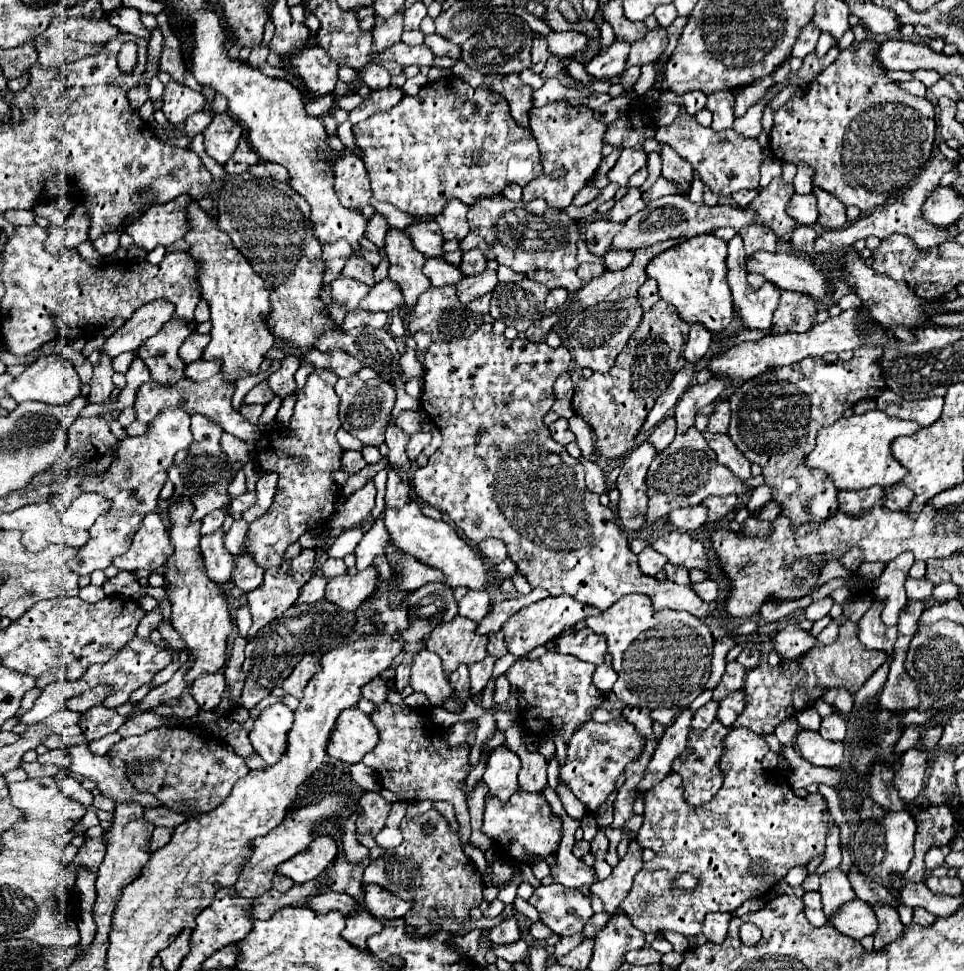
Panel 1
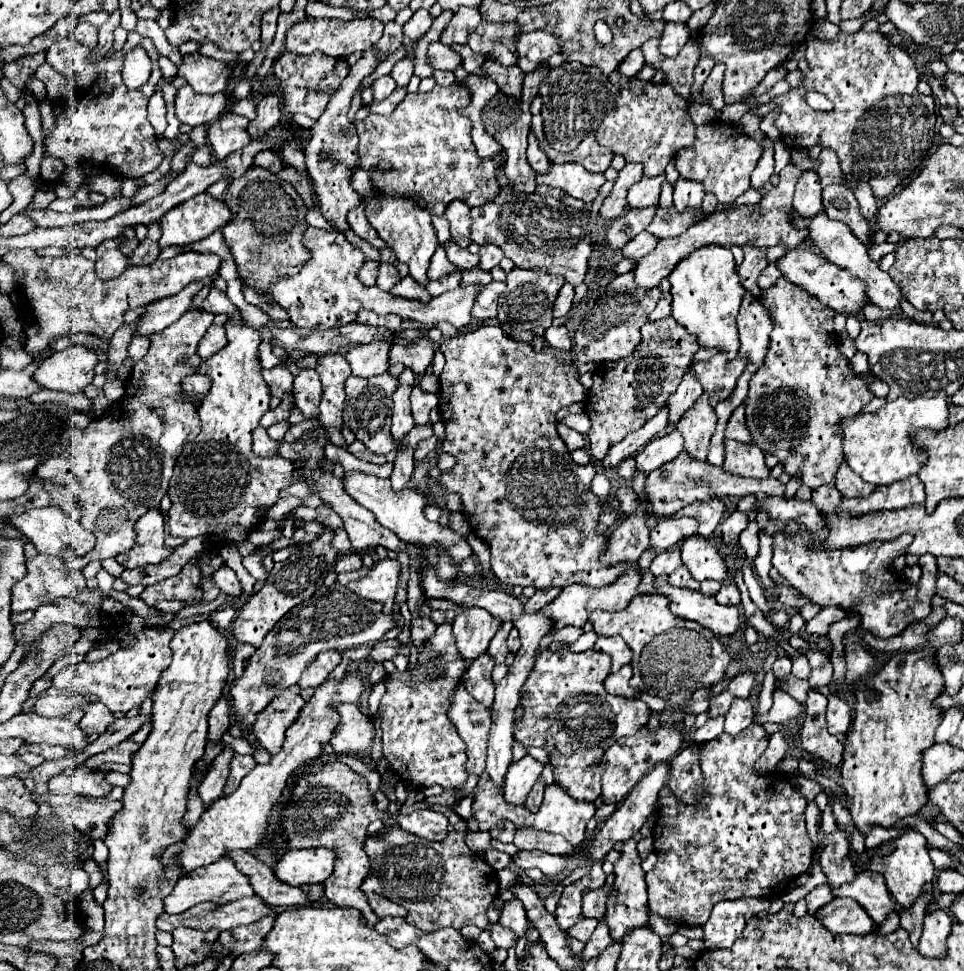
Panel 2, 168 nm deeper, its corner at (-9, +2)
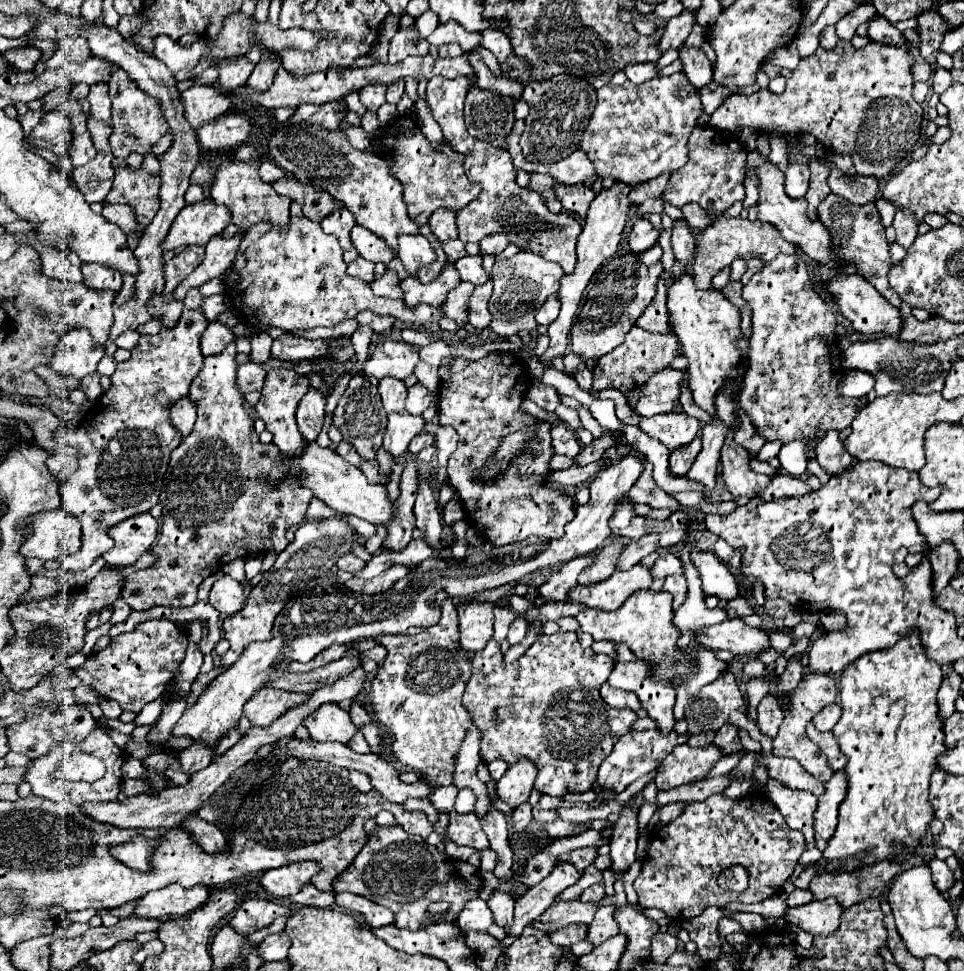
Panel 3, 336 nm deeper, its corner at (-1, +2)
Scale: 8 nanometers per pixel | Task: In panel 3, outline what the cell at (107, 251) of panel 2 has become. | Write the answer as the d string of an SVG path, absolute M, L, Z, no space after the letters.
M81 264L81 270L83 270L83 284L91 290L119 292L123 286L121 274L113 272L111 268L101 268L97 264Z

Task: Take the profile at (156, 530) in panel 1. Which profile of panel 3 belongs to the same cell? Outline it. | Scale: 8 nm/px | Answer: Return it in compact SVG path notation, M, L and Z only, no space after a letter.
M149 512L137 514L109 528L109 536L115 540L115 546L103 554L103 560L111 566L133 566L153 546L157 520Z

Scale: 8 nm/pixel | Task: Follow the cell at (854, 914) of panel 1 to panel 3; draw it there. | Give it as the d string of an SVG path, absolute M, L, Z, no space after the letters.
M813 900L811 904L803 904L797 908L785 910L785 920L813 936L829 936L837 930L841 920L841 904L837 900Z

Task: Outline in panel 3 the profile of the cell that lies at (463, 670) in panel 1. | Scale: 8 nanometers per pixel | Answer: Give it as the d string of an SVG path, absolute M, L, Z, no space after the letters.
M561 630L551 636L539 634L533 646L515 662L505 663L503 656L500 644L491 638L487 646L473 656L473 676L463 694L465 708L481 732L481 758L485 762L503 758L507 764L515 764L521 758L531 760L538 768L534 788L549 796L563 796L569 792L583 794L591 790L601 762L611 754L615 742L627 734L629 726L637 720L633 710L613 710L599 696L601 684L607 682L613 670L613 660L605 654L583 650L575 632Z

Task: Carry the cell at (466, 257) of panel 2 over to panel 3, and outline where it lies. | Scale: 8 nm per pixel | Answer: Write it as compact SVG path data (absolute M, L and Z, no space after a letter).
M465 256L461 260L455 262L459 274L461 274L461 280L467 280L475 286L481 286L485 284L489 278L487 274L483 272L483 264L481 264L481 256Z

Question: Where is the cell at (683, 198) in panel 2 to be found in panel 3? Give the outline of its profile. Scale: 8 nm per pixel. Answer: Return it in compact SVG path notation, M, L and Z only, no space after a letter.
M675 222L673 234L671 234L671 246L675 260L683 266L693 266L693 254L695 254L695 238L691 236L685 222Z

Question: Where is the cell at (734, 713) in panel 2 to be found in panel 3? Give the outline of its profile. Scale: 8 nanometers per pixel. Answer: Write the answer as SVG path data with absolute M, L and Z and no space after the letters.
M725 724L725 728L721 728L721 730L715 734L713 744L721 750L721 756L731 756L731 754L737 754L737 752L743 750L741 740L739 740L739 736L737 736L737 728L731 726L731 724Z

